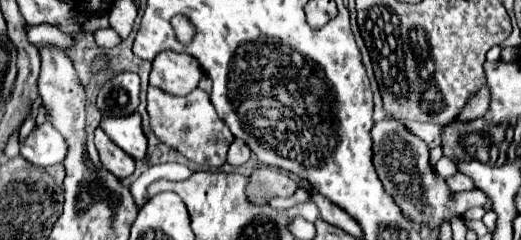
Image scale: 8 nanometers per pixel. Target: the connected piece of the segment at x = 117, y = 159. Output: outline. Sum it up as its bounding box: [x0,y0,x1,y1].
[94,127,134,179]

